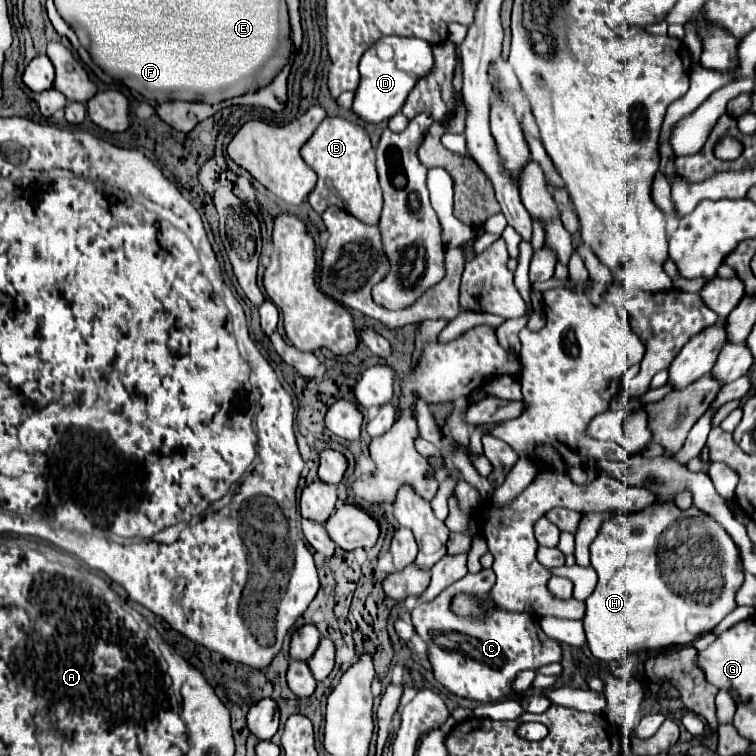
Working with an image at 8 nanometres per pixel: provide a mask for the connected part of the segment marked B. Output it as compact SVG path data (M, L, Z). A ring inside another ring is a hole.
M324 118L312 138L302 146L304 162L316 172L318 182L308 194L310 206L322 214L328 206L340 206L364 224L376 226L382 214L382 188L376 174L376 156L368 134L344 118Z

